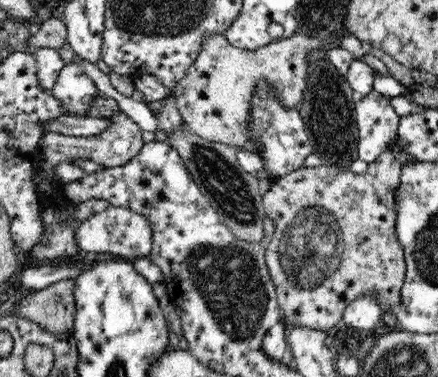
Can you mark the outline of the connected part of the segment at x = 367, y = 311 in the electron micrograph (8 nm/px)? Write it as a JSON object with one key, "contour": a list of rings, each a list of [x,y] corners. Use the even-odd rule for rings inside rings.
{"contour":[[[374,296],[355,298],[345,308],[342,314],[343,324],[348,330],[363,330],[371,332],[375,324],[382,320],[384,312],[374,300]]]}

